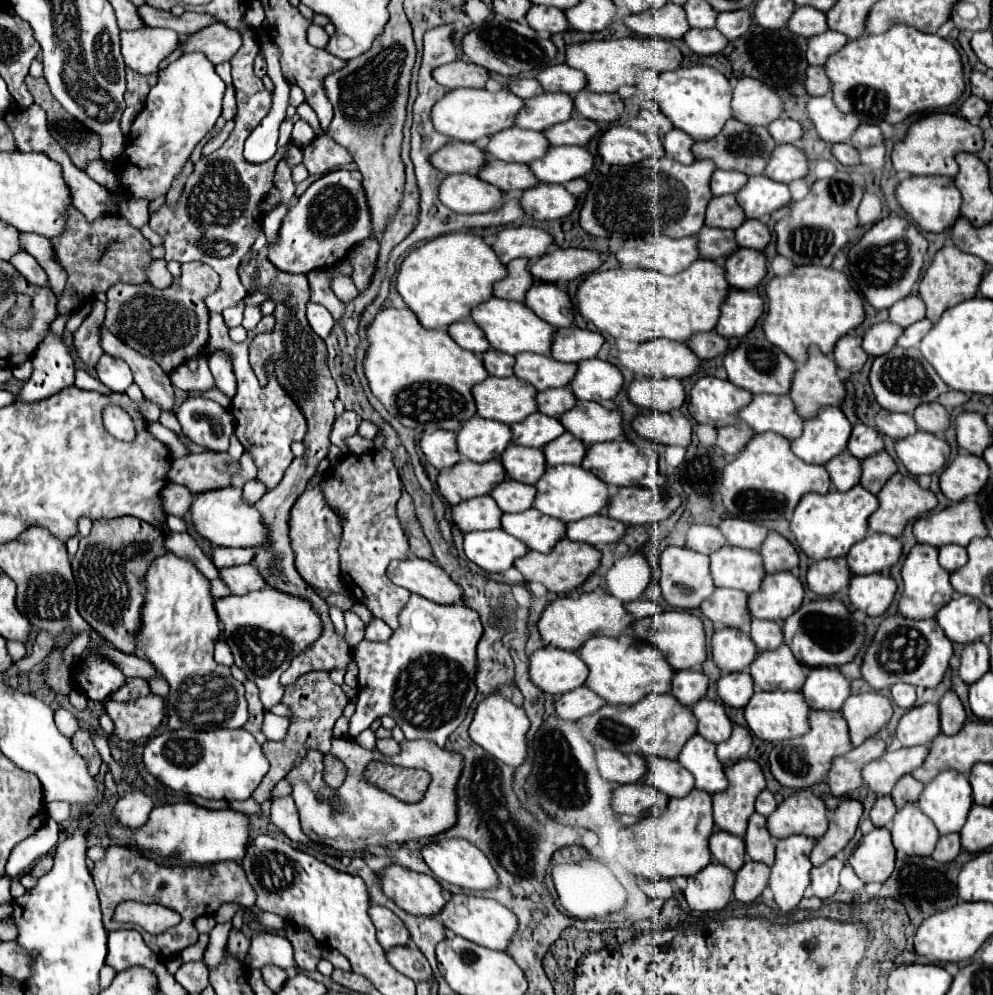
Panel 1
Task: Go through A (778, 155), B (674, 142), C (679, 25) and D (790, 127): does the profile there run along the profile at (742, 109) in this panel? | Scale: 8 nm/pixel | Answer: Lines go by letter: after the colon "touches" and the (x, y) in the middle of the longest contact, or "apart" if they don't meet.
A: apart
B: apart
C: apart
D: touches (774, 119)

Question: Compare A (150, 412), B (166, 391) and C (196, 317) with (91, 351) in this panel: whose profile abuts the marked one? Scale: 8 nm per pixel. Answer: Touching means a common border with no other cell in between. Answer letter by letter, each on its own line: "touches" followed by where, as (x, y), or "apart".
A: apart
B: touches (98, 339)
C: touches (104, 313)

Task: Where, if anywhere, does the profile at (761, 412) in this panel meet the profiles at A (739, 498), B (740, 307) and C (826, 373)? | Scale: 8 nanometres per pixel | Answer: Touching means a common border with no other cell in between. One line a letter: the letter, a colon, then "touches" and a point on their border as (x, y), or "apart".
A: touches (775, 433)
B: apart
C: touches (793, 407)

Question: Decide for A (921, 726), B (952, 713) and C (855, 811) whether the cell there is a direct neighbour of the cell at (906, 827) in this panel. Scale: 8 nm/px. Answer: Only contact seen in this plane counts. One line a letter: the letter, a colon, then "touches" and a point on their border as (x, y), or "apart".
A: apart
B: apart
C: apart

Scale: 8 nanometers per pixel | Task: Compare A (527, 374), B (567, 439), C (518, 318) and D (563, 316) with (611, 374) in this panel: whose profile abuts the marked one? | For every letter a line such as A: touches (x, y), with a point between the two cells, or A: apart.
A: touches (574, 375)
B: apart
C: apart
D: apart

